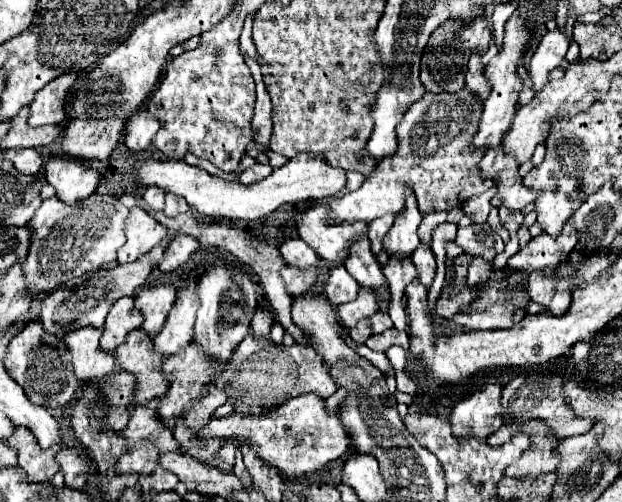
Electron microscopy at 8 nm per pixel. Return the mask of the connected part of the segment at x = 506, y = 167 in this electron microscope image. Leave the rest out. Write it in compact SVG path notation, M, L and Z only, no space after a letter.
M488 149L480 161L480 175L494 181L494 187L502 197L502 207L506 209L520 211L536 199L534 193L522 185L518 165L512 161L512 157L504 157L500 149Z

